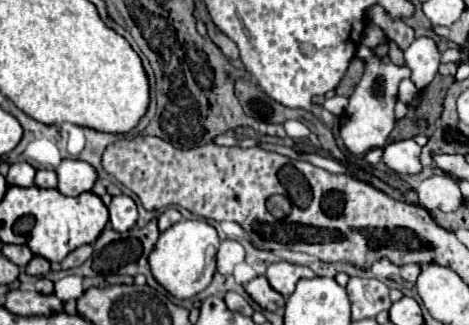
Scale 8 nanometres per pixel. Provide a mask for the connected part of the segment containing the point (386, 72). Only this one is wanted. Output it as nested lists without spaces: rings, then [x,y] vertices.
[[[361,45],[357,49],[359,57],[367,63],[365,67],[365,75],[359,81],[355,93],[349,97],[349,107],[347,111],[341,115],[341,137],[345,141],[345,147],[355,153],[355,155],[363,155],[369,149],[375,147],[385,147],[385,141],[395,125],[395,115],[393,115],[393,107],[397,101],[397,87],[401,83],[401,79],[405,77],[405,73],[409,73],[409,69],[405,65],[393,65],[387,63],[379,57],[373,55],[373,51],[365,45]]]

